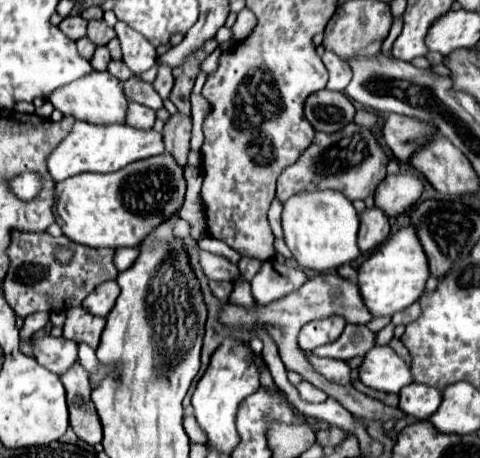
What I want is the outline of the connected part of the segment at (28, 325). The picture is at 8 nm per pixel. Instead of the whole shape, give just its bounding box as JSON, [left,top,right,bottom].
[21,313,49,339]

